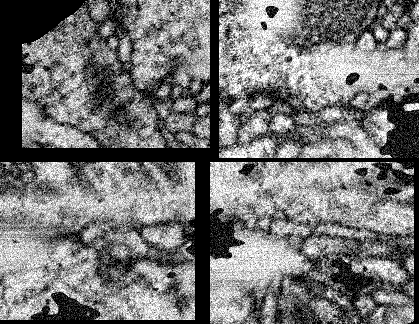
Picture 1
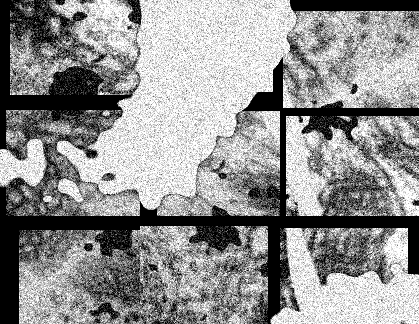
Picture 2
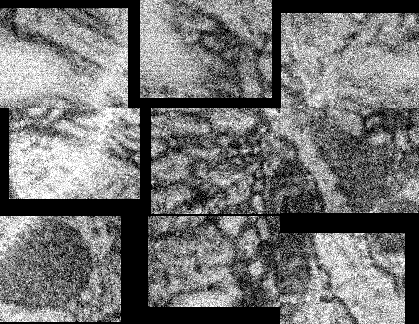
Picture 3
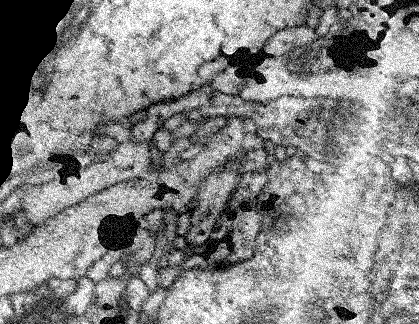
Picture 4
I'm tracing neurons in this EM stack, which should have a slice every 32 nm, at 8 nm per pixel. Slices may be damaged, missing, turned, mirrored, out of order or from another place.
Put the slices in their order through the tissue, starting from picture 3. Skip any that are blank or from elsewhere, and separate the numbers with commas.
3, 4, 2, 1

